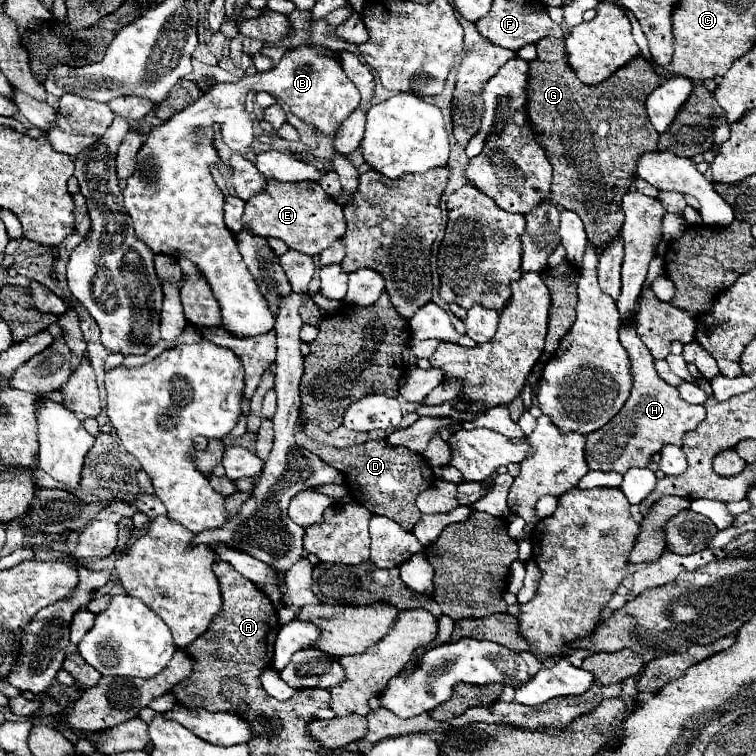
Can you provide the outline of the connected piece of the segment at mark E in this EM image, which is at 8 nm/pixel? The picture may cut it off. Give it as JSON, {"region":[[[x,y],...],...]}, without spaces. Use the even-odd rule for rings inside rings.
{"region":[[[267,180],[267,188],[245,202],[243,226],[253,234],[267,238],[281,238],[289,248],[309,256],[317,256],[345,234],[343,208],[313,182],[277,182]]]}

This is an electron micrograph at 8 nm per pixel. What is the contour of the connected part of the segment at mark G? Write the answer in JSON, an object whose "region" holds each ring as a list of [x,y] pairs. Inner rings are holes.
{"region":[[[547,36],[539,40],[537,58],[529,62],[529,72],[531,72],[531,100],[529,100],[531,124],[535,124],[535,130],[539,132],[537,138],[545,146],[547,158],[553,166],[551,200],[567,210],[577,212],[585,224],[589,242],[595,246],[605,246],[607,240],[611,240],[615,232],[619,232],[623,226],[625,216],[621,210],[621,198],[625,192],[629,192],[629,186],[637,178],[635,176],[637,158],[657,150],[659,132],[655,132],[653,124],[647,122],[645,98],[661,84],[661,78],[655,74],[647,58],[635,56],[635,60],[629,60],[629,64],[619,68],[619,72],[615,72],[615,76],[607,78],[603,84],[595,86],[583,84],[567,64],[565,36],[561,38]],[[599,122],[609,122],[609,132],[599,132],[597,128]]]}

